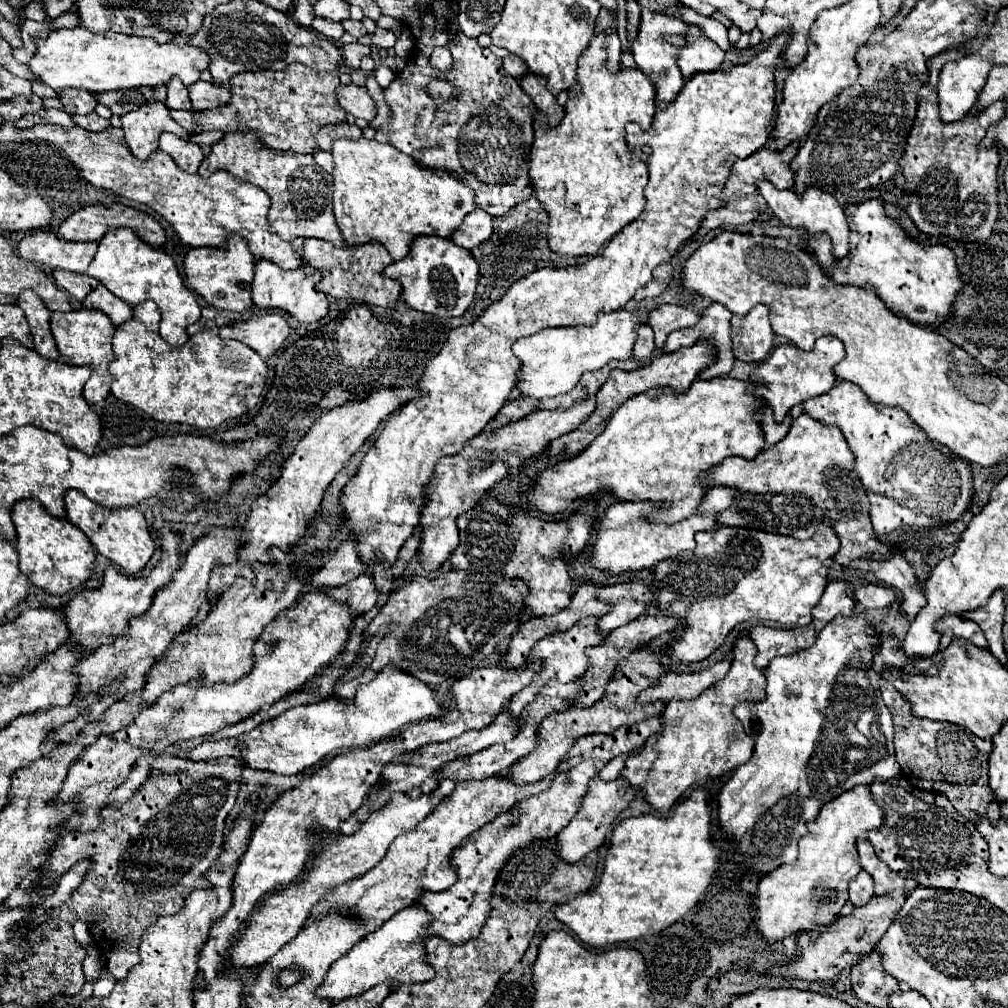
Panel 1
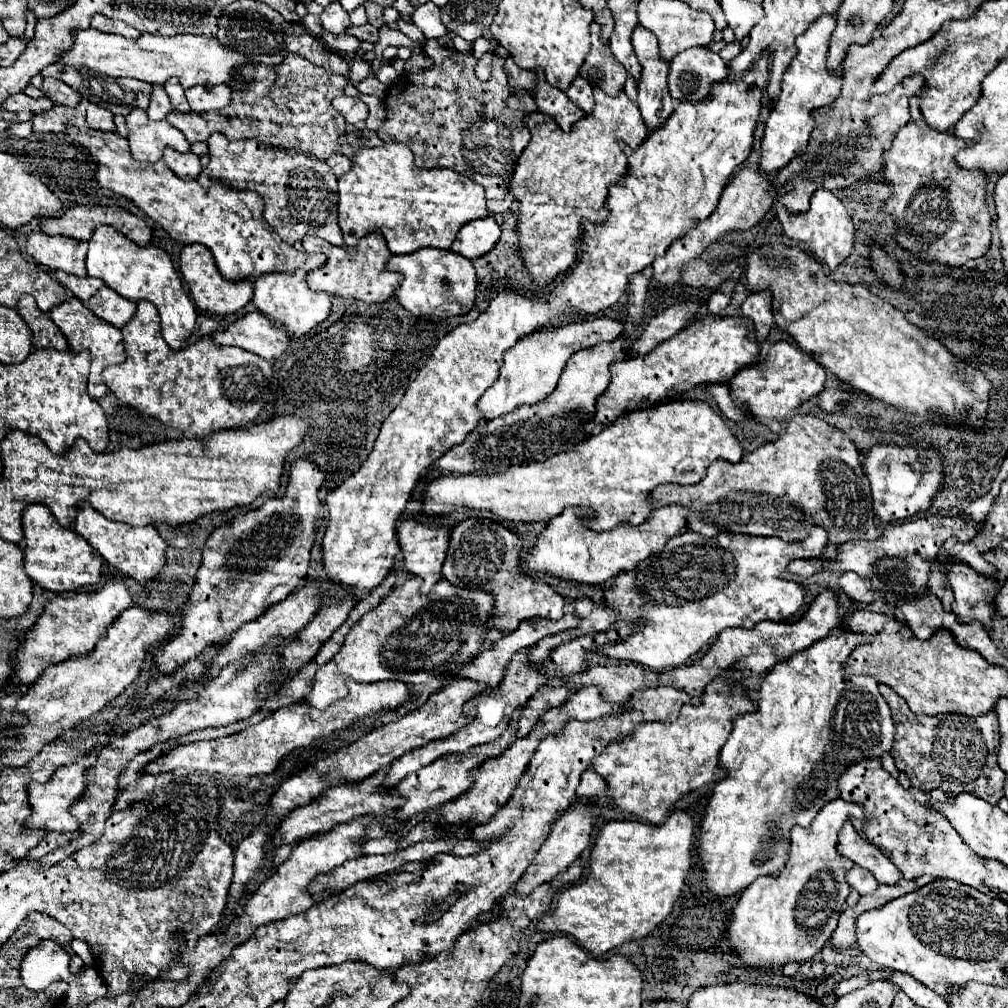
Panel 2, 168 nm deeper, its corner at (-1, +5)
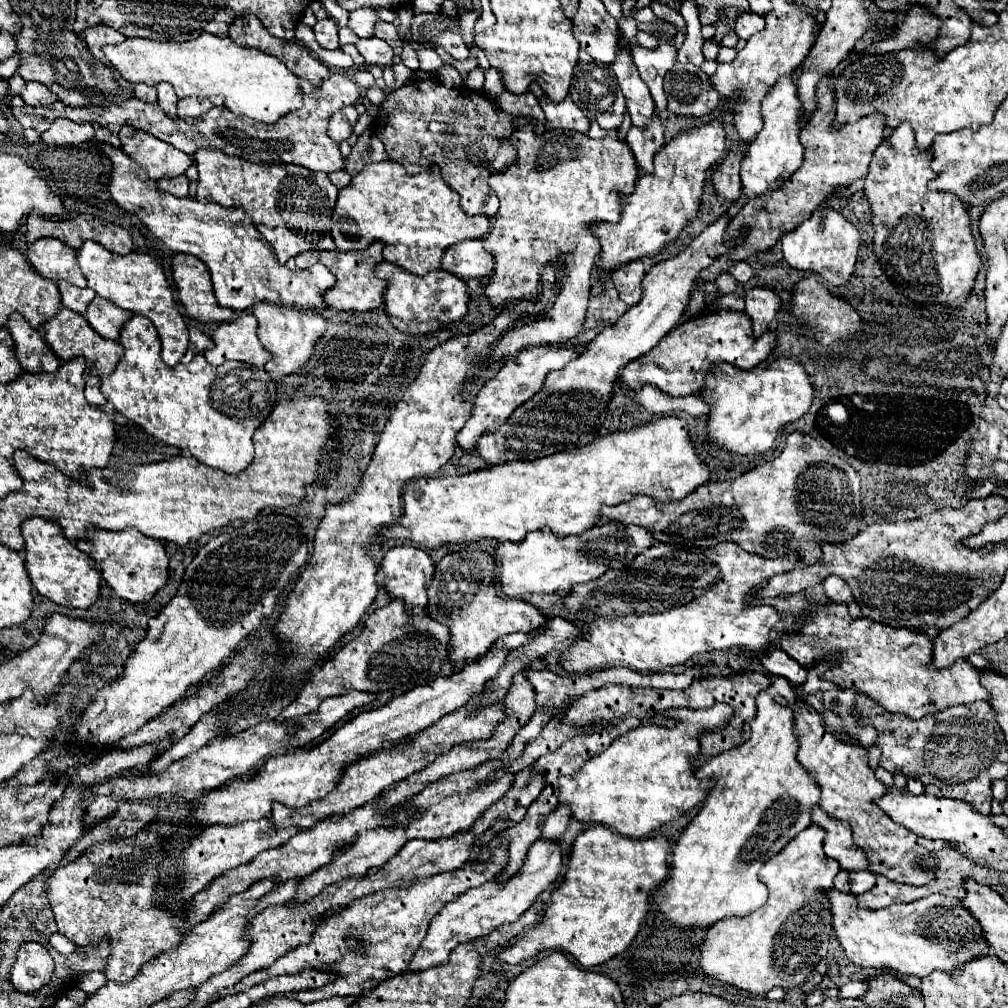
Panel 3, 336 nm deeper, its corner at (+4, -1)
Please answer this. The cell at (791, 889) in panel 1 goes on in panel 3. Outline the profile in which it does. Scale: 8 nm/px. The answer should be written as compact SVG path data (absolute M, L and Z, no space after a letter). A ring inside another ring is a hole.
M814 824L804 832L800 832L792 842L784 846L782 852L772 856L768 864L760 870L760 880L764 880L768 888L768 900L760 910L744 916L744 918L726 918L708 928L704 942L700 946L700 970L714 980L724 984L742 988L752 996L764 996L772 988L790 990L806 982L810 972L818 966L818 962L826 956L828 940L832 934L832 912L828 906L828 896L824 888L832 888L834 876L840 872L840 864L828 858L822 850L822 842L826 833Z

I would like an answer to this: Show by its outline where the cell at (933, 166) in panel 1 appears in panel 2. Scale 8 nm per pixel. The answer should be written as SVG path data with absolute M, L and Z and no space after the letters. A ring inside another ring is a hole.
M911 96L911 120L897 132L891 148L883 154L885 178L893 184L893 196L885 200L885 208L897 224L895 240L909 252L919 254L925 260L937 260L947 266L963 266L971 258L979 258L991 244L991 214L987 208L987 178L983 170L965 170L957 166L955 154L965 146L955 134L939 132L927 126L921 110L919 96Z

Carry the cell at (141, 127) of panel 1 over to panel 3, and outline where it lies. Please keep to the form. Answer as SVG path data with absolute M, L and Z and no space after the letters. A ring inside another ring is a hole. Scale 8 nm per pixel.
M124 126L118 134L122 142L122 150L136 160L152 180L160 178L176 178L188 170L194 162L192 156L172 148L170 144L154 138L148 132L136 130L132 126Z

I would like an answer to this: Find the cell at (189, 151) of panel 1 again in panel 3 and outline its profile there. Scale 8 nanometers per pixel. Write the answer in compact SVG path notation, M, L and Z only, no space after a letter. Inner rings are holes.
M178 176L178 178L174 178L174 180L162 178L162 180L158 182L158 186L160 186L164 192L168 192L168 194L172 194L172 196L176 196L176 198L186 198L186 196L188 196L188 178L186 178L186 176Z

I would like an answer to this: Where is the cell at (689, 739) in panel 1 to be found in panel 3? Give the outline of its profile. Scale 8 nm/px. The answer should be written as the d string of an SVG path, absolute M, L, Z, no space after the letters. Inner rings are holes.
M714 704L704 710L690 710L678 708L670 714L676 718L674 728L656 726L652 722L642 722L638 728L630 730L628 734L616 738L608 750L590 758L574 776L560 776L560 806L566 804L572 810L572 818L578 822L596 822L604 824L624 836L632 838L646 838L650 832L658 830L662 824L672 822L700 804L708 788L700 784L694 776L694 760L700 758L700 734L704 730L720 730L732 716L732 708L728 704Z

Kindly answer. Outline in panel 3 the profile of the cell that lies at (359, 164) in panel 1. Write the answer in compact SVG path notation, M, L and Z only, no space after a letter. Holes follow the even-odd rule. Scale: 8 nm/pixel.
M392 160L364 166L364 170L352 178L350 186L340 190L332 214L332 238L338 250L362 250L368 248L372 242L382 242L386 262L394 262L396 266L414 272L418 276L438 270L442 254L452 244L470 238L478 240L484 238L488 232L490 232L490 220L486 216L466 216L460 208L460 196L448 184L444 184L440 176L428 172L408 176L404 166Z

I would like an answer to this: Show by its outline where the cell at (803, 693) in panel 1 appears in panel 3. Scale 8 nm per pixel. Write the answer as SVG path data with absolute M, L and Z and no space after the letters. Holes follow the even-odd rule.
M820 662L814 668L807 670L806 682L802 686L792 686L786 678L772 678L772 686L760 692L756 698L758 714L752 722L752 736L742 746L736 746L728 752L722 752L710 760L704 762L702 768L698 768L700 778L712 778L716 784L710 788L708 798L698 812L698 816L686 826L686 830L676 840L676 846L672 850L670 858L670 876L664 884L660 884L652 898L658 906L658 912L672 920L680 928L708 928L724 918L732 916L746 916L760 908L768 898L768 888L758 880L760 868L776 856L798 832L810 826L810 810L818 806L820 800L820 788L814 784L814 780L808 776L808 772L800 766L796 760L798 740L792 732L792 710L788 706L780 706L774 702L774 698L780 694L788 702L802 700L804 694L813 694L815 688L823 694L824 728L828 732L836 734L848 734L850 738L858 740L862 746L872 746L876 740L874 728L864 728L858 724L858 720L852 716L856 694L847 688L842 688L831 681L821 677L830 664Z

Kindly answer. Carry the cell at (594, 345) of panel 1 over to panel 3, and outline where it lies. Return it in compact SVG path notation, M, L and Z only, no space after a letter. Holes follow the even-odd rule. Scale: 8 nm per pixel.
M534 346L522 350L518 356L504 362L500 372L476 394L474 408L470 412L470 418L466 420L464 428L458 432L456 442L462 450L472 452L478 444L478 438L488 432L498 432L498 428L508 420L508 416L526 400L530 400L542 386L546 374L550 370L560 370L568 360L580 356L576 348L554 348L554 346Z

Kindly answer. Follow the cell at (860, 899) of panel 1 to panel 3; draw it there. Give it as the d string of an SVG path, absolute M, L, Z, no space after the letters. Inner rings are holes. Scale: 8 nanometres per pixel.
M852 870L850 872L850 892L864 894L876 884L876 876L868 870Z

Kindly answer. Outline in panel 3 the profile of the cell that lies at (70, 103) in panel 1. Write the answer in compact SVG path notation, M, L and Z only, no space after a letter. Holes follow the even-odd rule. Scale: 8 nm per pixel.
M26 82L26 88L20 92L20 98L30 106L48 106L56 102L56 96L40 82Z

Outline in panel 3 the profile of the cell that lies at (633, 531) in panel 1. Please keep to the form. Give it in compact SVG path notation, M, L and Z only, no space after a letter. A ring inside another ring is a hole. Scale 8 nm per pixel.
M596 526L580 536L556 538L548 528L530 532L520 544L502 542L496 548L500 566L500 594L504 598L520 598L528 592L570 592L572 584L582 584L600 578L606 570L624 568L632 558L654 544L652 534L640 526Z

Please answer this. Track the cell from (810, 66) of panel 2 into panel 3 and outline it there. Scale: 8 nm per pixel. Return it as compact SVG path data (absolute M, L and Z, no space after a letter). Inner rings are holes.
M784 76L778 80L778 84L768 92L768 96L762 100L762 118L764 126L746 146L746 154L742 158L742 168L740 168L740 180L742 180L742 194L746 198L758 198L764 196L784 180L788 180L802 164L804 156L804 146L800 144L800 100L796 96L796 84L794 76Z

